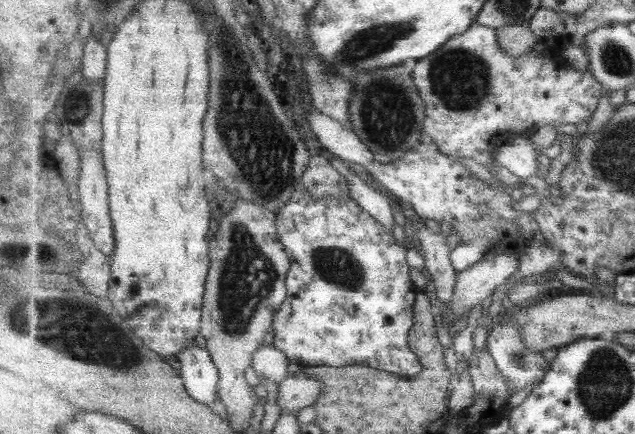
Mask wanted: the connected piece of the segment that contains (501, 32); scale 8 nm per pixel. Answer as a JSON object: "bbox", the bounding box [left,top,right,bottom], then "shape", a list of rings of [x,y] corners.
{"bbox":[497,22,538,58],"shape":[[[530,22],[499,27],[497,34],[504,53],[514,58],[526,55],[532,49],[530,47],[538,41],[537,35],[530,27]]]}

